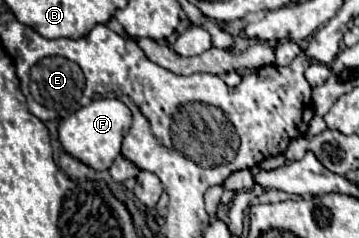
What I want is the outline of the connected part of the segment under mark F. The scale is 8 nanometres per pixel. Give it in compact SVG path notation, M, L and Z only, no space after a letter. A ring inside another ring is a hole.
M99 98L73 112L59 126L59 142L65 152L95 170L107 170L121 152L121 140L131 126L131 110L119 98Z

